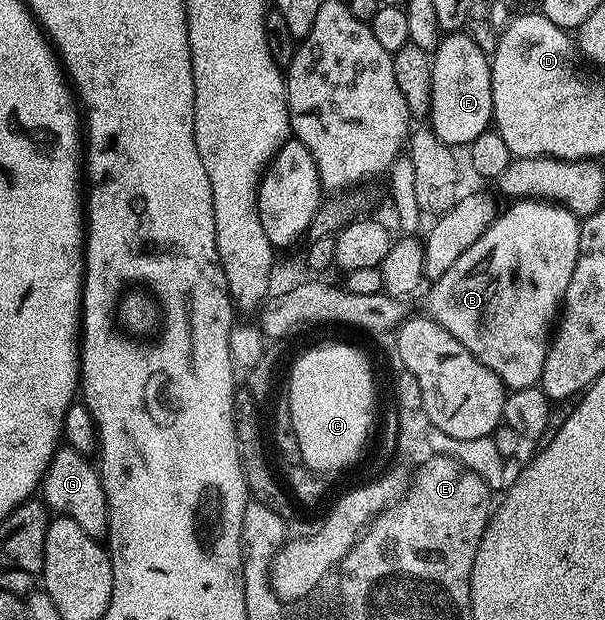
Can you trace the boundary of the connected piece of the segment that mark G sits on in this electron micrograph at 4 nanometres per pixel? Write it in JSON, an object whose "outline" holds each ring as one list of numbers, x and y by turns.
{"outline":[[66,444,58,445,41,478,39,494,54,515,75,520,75,524,79,524,79,528,83,528,87,536,101,540,109,532,107,496,103,492,98,467,94,463,92,466,88,461,90,459,75,448]]}

